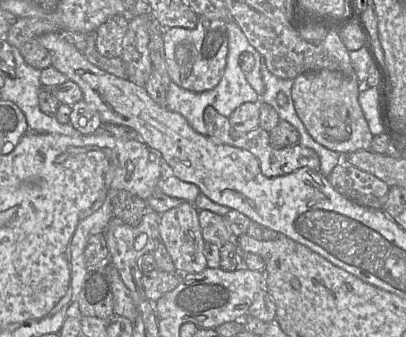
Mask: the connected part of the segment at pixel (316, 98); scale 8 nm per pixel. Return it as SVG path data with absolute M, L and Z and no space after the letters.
M331 70L306 72L293 79L291 93L299 119L316 142L341 155L370 149L373 135L358 101L357 78Z

